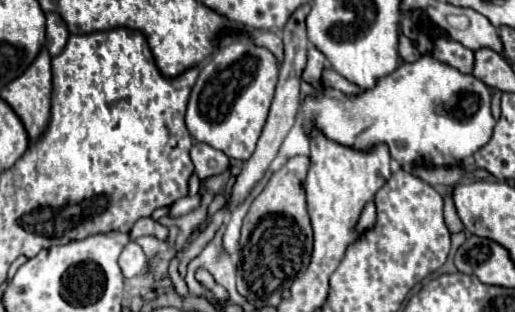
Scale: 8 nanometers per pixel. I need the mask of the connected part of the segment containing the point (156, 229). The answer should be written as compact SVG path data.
M143 217L143 219L139 219L135 225L133 225L133 229L129 231L129 235L133 235L131 239L137 239L137 237L141 237L141 235L155 235L157 239L163 239L165 235L167 235L167 229L159 223L159 221L155 221L153 217Z

